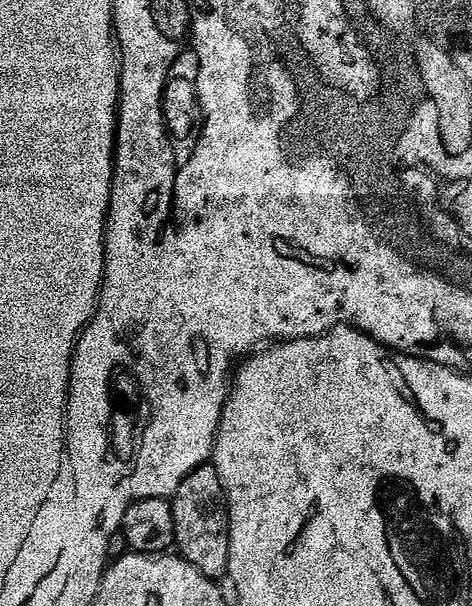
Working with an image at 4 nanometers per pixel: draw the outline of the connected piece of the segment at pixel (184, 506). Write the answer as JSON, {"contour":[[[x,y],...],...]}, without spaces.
{"contour":[[[207,464],[188,476],[172,498],[175,545],[181,557],[208,579],[221,579],[228,570],[229,522],[226,497],[215,465]]]}

